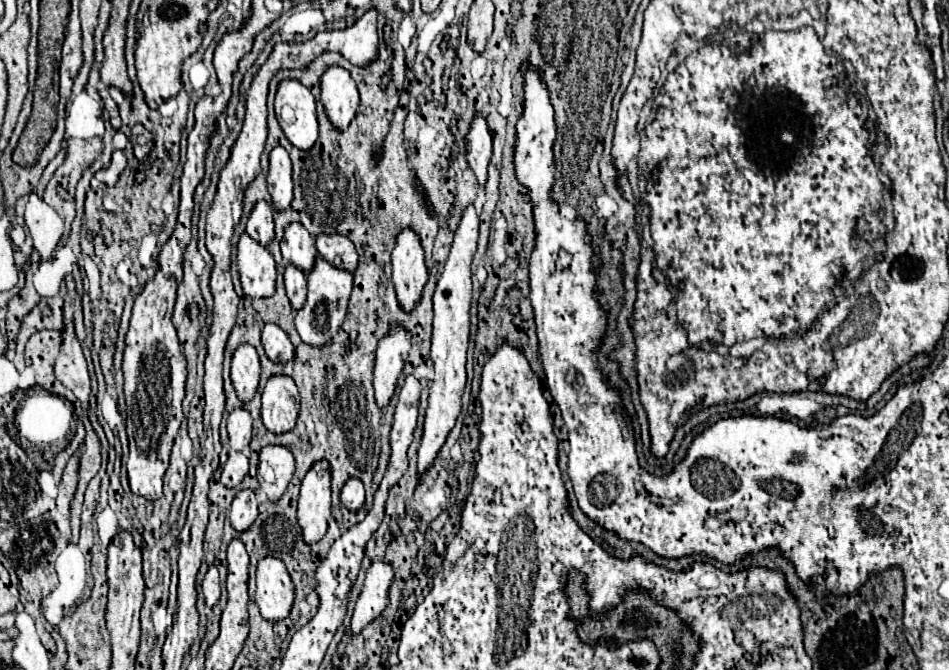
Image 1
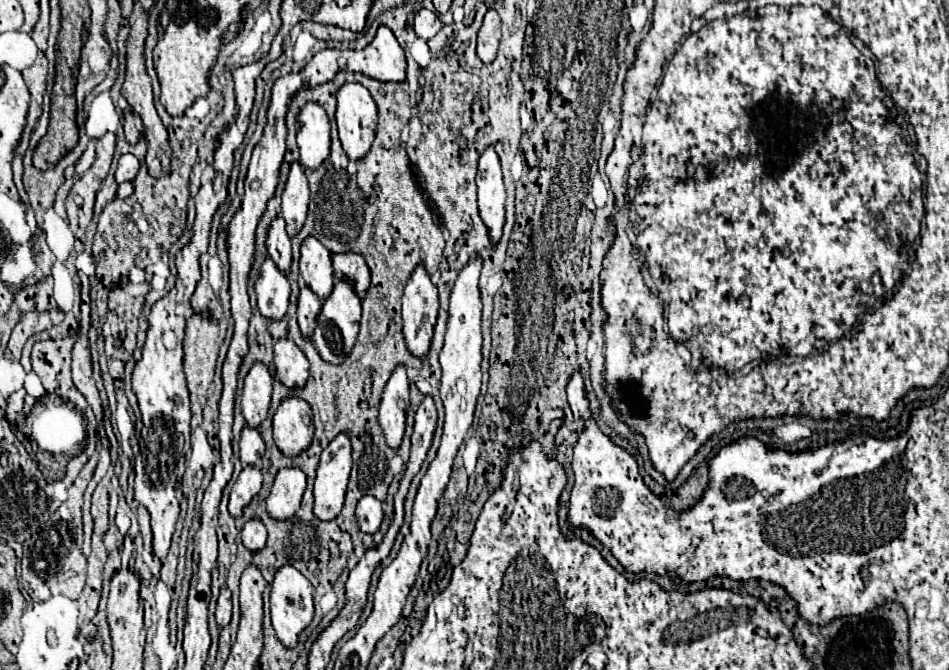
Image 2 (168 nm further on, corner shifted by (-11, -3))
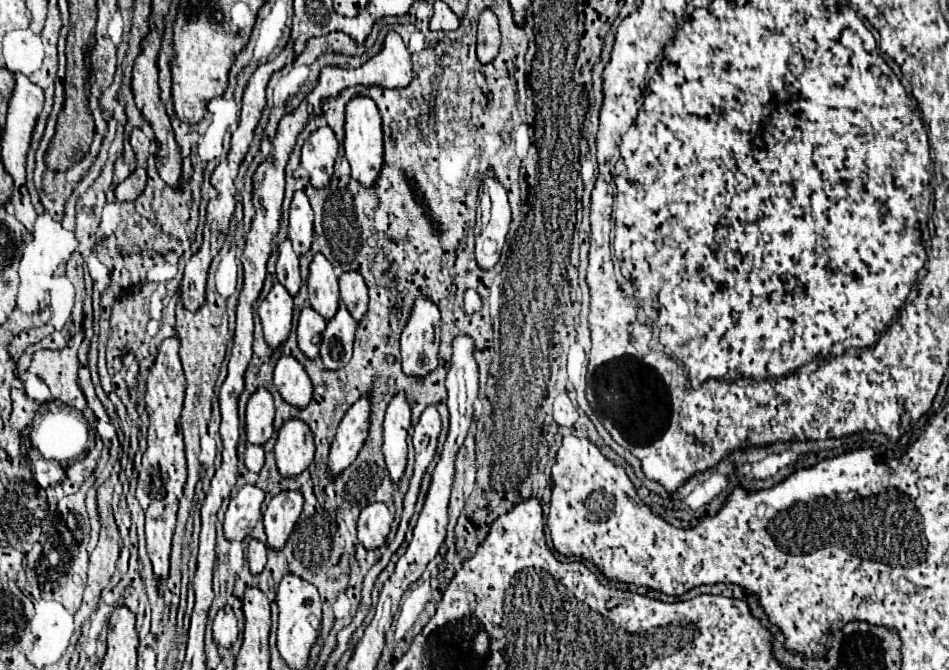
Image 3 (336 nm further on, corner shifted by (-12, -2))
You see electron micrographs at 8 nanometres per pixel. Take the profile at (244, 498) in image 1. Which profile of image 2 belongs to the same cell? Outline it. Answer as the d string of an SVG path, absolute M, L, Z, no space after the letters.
M249 520L245 526L243 526L243 544L247 550L251 552L259 552L263 546L265 546L265 540L267 540L267 534L265 534L265 526L261 524L261 520Z

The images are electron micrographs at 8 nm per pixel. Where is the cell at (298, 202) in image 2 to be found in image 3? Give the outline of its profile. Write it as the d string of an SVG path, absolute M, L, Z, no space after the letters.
M296 191L294 199L290 203L290 225L288 225L288 237L294 245L294 251L306 253L312 245L312 221L314 221L314 213L312 207L308 203L308 197L304 191Z

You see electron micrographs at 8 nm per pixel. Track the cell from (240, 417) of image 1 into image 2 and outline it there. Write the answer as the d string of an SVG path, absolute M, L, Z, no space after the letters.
M245 426L243 434L241 434L239 448L241 448L241 462L243 464L249 464L249 466L259 464L261 456L265 454L265 444L263 444L259 430L249 430L249 426Z

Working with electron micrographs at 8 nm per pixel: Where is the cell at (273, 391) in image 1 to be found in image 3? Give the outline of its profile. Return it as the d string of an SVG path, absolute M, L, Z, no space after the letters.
M286 419L276 439L276 465L284 477L302 473L314 459L314 435L302 419Z

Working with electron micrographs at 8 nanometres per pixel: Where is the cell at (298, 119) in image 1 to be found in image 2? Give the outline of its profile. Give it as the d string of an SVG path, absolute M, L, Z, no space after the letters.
M307 104L297 118L297 144L301 152L299 162L305 168L317 170L327 160L331 146L329 134L331 124L323 106Z

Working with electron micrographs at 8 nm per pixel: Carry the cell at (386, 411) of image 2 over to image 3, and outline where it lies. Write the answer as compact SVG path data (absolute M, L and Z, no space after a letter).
M404 391L396 393L386 409L384 419L384 457L392 481L396 483L406 467L406 431L410 429L410 405Z

